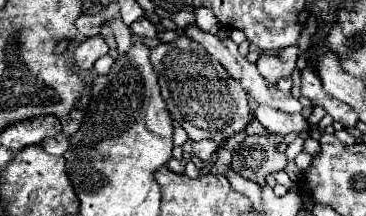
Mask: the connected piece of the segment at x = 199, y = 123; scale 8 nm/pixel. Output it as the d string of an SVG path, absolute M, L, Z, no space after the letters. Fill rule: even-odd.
M180 36L176 42L158 44L150 56L158 76L162 96L170 108L172 118L188 132L188 138L194 142L214 140L222 144L236 132L240 132L252 118L248 98L240 82L228 76L228 72L214 62L200 44Z

